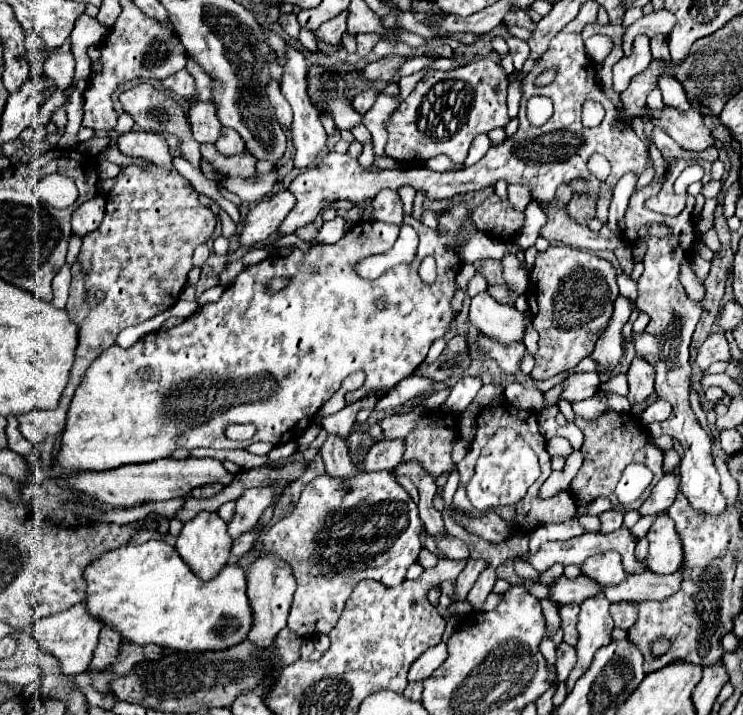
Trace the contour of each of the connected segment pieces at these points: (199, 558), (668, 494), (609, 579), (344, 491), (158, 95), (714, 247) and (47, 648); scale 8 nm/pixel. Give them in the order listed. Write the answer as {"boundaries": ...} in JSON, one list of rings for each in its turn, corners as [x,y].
{"boundaries":[[[[198,512],[192,520],[188,520],[178,538],[176,538],[176,550],[180,554],[180,558],[190,564],[192,572],[196,572],[196,576],[200,576],[202,580],[210,580],[214,578],[220,568],[228,562],[228,552],[232,548],[232,538],[226,532],[226,522],[218,516],[218,512]]],[[[668,472],[662,476],[662,480],[654,486],[652,494],[648,496],[648,500],[640,506],[640,514],[646,516],[646,514],[656,514],[664,508],[668,508],[674,500],[676,500],[676,494],[680,490],[680,476],[674,474],[674,472]]],[[[592,556],[586,558],[580,566],[582,574],[586,574],[588,578],[596,580],[602,586],[616,586],[620,584],[628,574],[622,568],[622,558],[620,556]]],[[[390,470],[358,472],[350,484],[342,484],[338,478],[332,478],[328,474],[314,478],[302,490],[294,510],[262,534],[262,550],[272,550],[280,558],[288,560],[298,582],[292,612],[288,616],[288,628],[292,628],[302,638],[330,632],[338,622],[340,612],[350,598],[350,592],[362,580],[376,580],[384,586],[402,584],[408,568],[418,560],[422,552],[422,526],[424,524],[418,514],[416,502]]],[[[138,84],[126,92],[120,94],[120,102],[122,102],[122,108],[124,112],[128,112],[134,122],[146,130],[146,132],[158,132],[158,134],[172,134],[180,140],[180,150],[182,150],[182,156],[194,166],[194,168],[200,168],[200,144],[192,140],[192,132],[190,132],[190,126],[186,122],[186,114],[182,110],[182,106],[166,92],[166,90],[158,90],[150,84]]],[[[714,228],[707,231],[704,235],[702,235],[702,239],[704,243],[714,252],[716,256],[722,247],[718,235]]],[[[76,604],[76,606],[68,608],[66,612],[58,612],[58,614],[36,620],[32,624],[32,636],[40,644],[42,652],[52,654],[60,660],[64,674],[80,674],[88,668],[88,664],[94,656],[100,628],[102,628],[102,622],[94,620],[94,616],[90,616],[90,612],[86,612],[86,604]]]]}

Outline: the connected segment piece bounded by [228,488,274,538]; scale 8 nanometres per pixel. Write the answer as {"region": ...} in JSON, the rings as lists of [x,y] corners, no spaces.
{"region":[[[248,488],[238,500],[232,520],[228,522],[228,532],[232,538],[250,530],[262,516],[262,512],[272,504],[274,490],[272,488]]]}

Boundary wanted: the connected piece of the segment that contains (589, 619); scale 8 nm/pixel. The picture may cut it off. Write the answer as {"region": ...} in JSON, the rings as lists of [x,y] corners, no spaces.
{"region":[[[598,592],[596,596],[586,598],[580,604],[580,620],[578,620],[578,634],[580,640],[576,644],[576,652],[578,652],[578,662],[572,668],[568,682],[566,682],[567,693],[570,693],[576,684],[576,680],[586,672],[586,668],[592,662],[594,652],[600,646],[606,646],[612,642],[612,628],[614,622],[610,620],[610,612],[608,612],[608,598],[604,596],[604,592]]]}

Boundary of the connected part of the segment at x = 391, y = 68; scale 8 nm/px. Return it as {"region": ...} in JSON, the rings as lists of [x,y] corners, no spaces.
{"region":[[[386,56],[386,58],[374,58],[366,68],[362,68],[364,78],[368,80],[384,80],[392,82],[398,68],[408,62],[410,56]]]}

